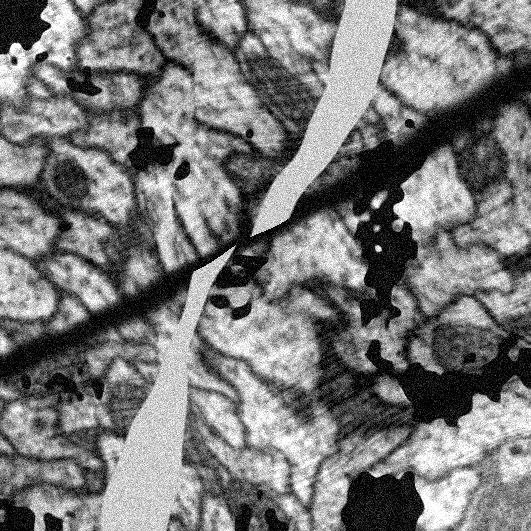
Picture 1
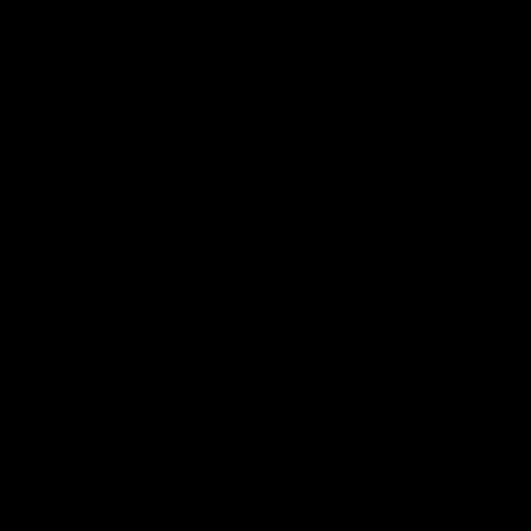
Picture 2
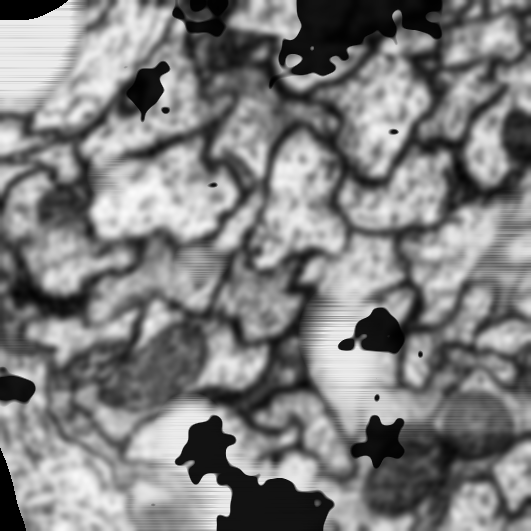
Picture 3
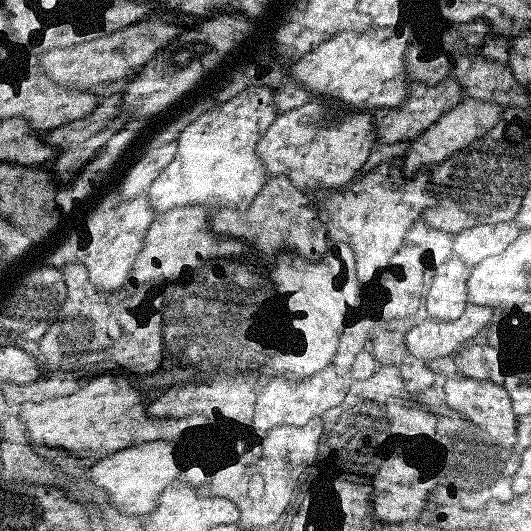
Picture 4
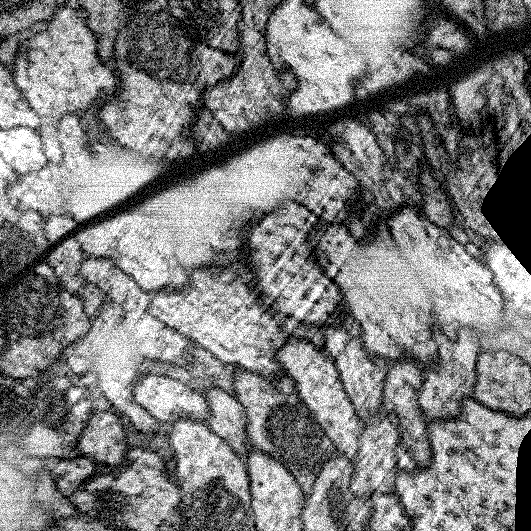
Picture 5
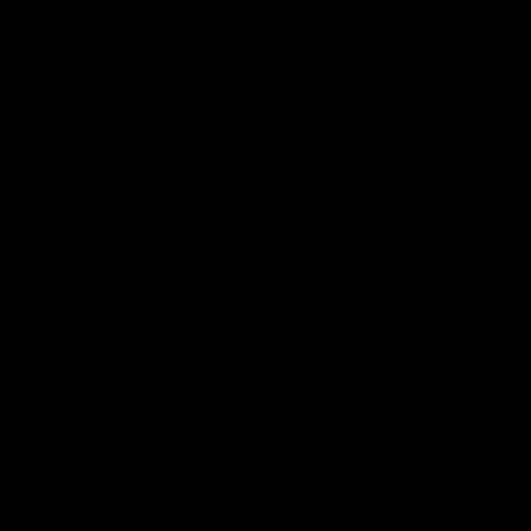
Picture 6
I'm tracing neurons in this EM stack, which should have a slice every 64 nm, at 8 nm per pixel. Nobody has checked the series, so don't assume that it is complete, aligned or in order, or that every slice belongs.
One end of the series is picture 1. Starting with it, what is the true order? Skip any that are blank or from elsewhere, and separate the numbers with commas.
1, 3, 5, 4

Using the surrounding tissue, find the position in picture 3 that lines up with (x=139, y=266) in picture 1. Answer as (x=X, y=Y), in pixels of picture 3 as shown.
(x=468, y=227)

